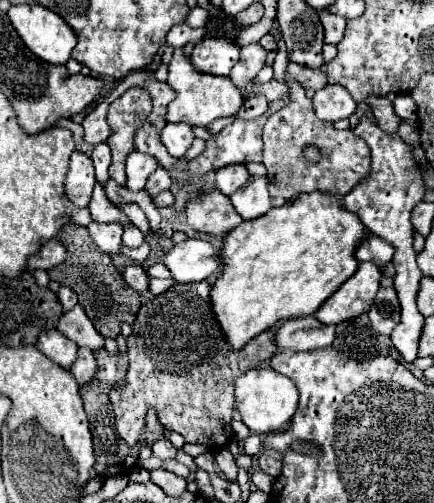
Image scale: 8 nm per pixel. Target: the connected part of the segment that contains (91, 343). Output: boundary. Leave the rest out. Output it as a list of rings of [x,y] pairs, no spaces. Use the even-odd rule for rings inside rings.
[[[74,306],[72,310],[64,312],[58,320],[56,326],[66,338],[70,338],[72,342],[76,342],[78,346],[86,346],[90,350],[98,350],[104,348],[104,338],[96,332],[96,328],[92,326],[92,322],[88,320],[88,316],[84,314],[82,306]]]

